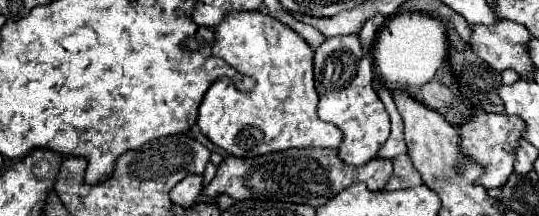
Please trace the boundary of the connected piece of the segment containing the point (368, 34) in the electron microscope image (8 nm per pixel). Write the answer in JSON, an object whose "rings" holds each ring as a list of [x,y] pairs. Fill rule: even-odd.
{"rings":[[[371,16],[371,20],[367,20],[367,24],[363,24],[359,36],[361,36],[361,46],[363,46],[365,52],[369,52],[373,40],[375,40],[375,34],[377,34],[377,30],[381,28],[381,22],[383,22],[383,20],[385,20],[383,16]]]}

